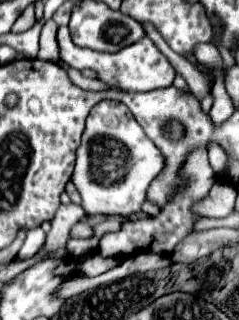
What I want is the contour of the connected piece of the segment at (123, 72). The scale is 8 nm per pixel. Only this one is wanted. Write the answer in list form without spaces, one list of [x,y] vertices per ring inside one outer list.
[[[68,26],[58,28],[58,44],[60,44],[60,60],[70,64],[76,70],[90,68],[98,72],[98,78],[110,86],[115,86],[126,92],[147,92],[154,89],[171,86],[175,78],[176,70],[168,62],[168,58],[156,48],[156,44],[150,38],[142,38],[140,42],[126,46],[115,53],[96,52],[88,48],[80,48],[72,42]]]

